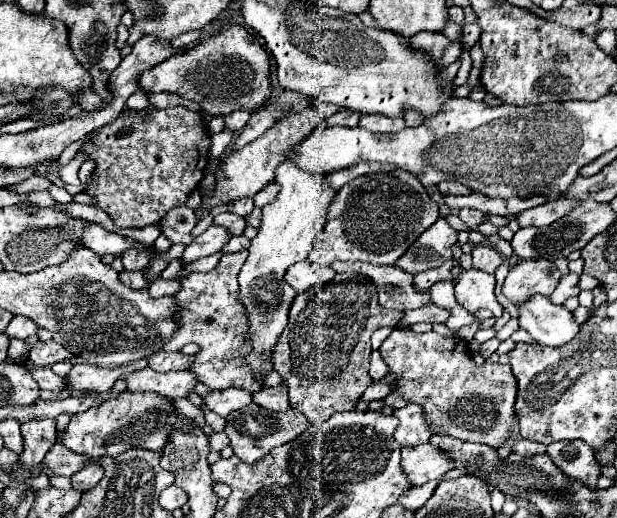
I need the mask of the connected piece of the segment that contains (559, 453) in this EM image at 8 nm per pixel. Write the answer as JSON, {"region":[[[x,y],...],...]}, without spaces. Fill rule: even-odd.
{"region":[[[573,441],[573,443],[551,443],[547,445],[547,455],[553,459],[561,471],[579,483],[587,483],[587,487],[599,489],[597,479],[601,475],[599,463],[595,459],[593,449],[587,443]]]}

